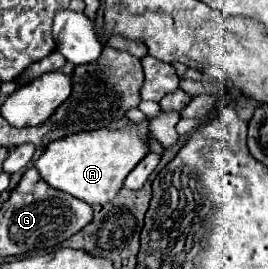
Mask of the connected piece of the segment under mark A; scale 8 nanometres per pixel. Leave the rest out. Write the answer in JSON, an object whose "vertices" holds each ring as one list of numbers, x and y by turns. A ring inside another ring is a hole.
{"vertices":[[149,120,141,124,127,124,123,128,99,128,89,132,77,132,47,146,45,154,35,162,35,168,43,180,87,204,107,204,123,188,125,176,145,158,149,152,151,132]]}

